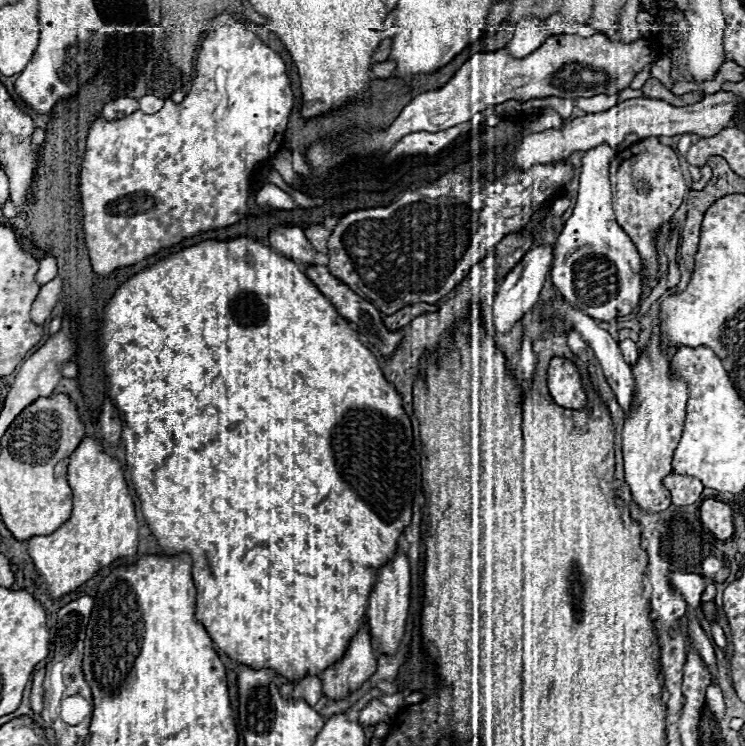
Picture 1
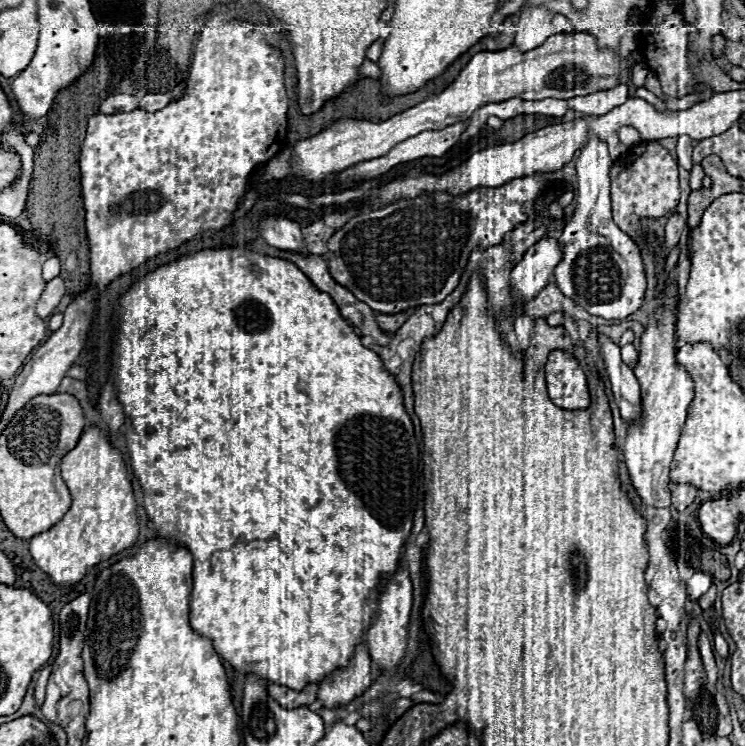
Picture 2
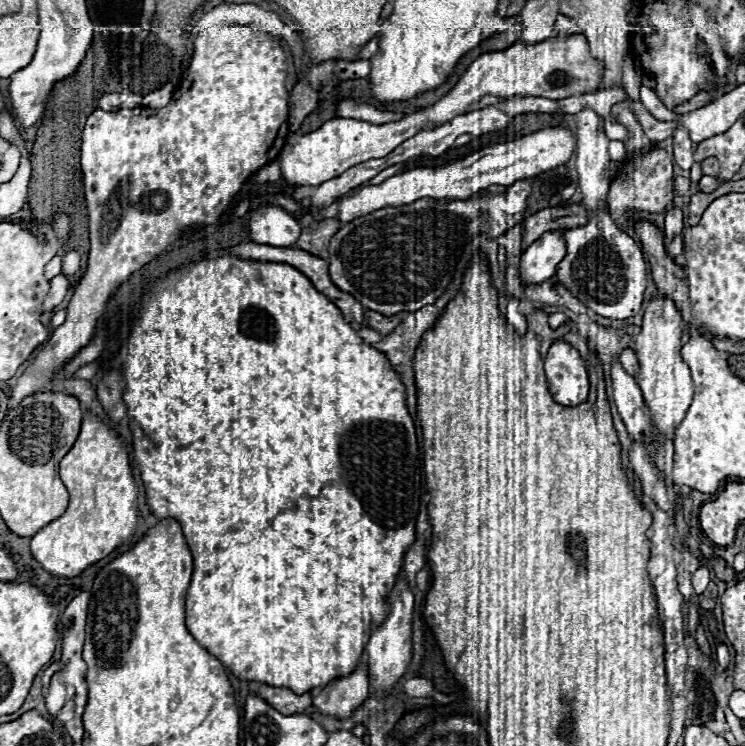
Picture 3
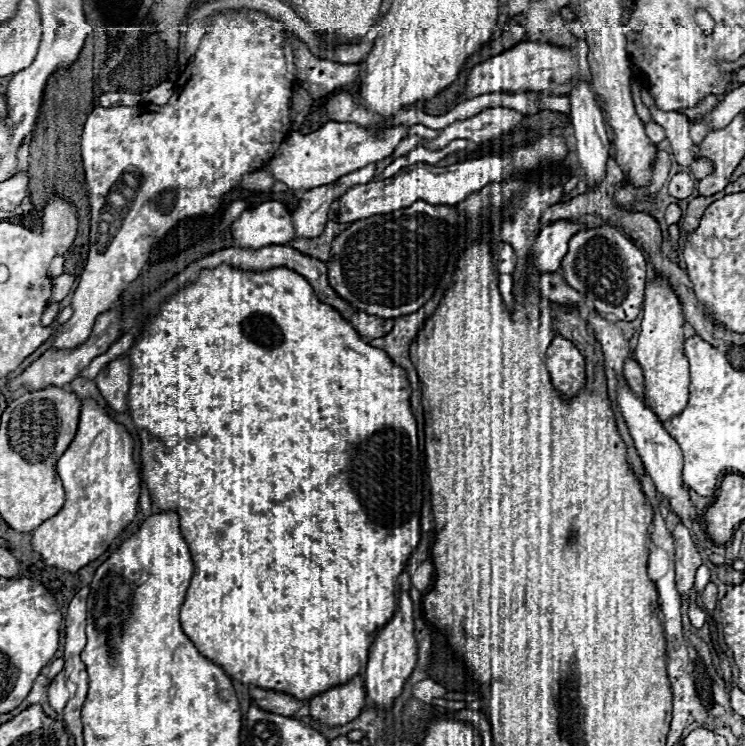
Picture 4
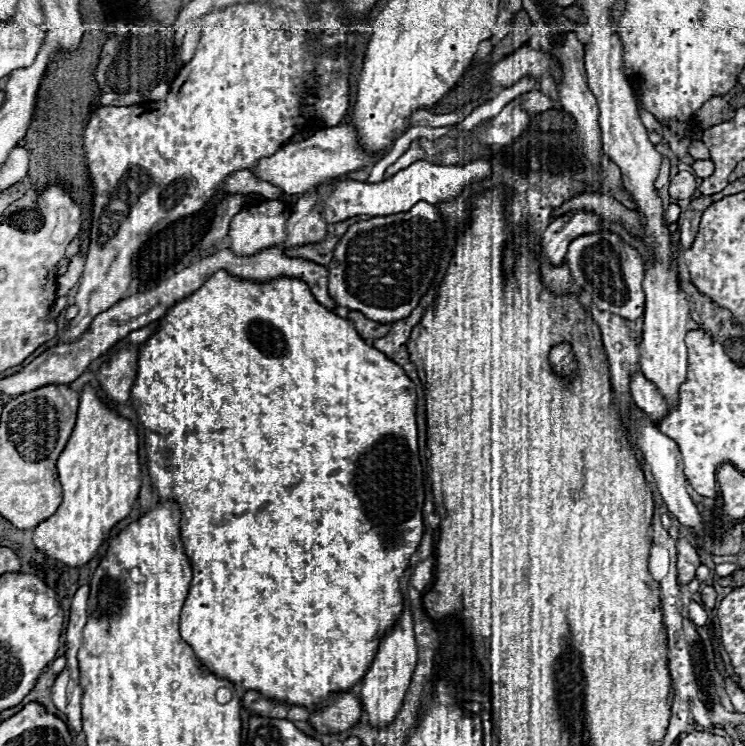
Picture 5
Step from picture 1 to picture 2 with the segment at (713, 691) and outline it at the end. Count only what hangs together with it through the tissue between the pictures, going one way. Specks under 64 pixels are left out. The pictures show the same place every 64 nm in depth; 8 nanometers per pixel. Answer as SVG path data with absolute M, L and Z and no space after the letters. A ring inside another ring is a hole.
M700 632L698 636L698 648L700 648L700 656L702 656L702 662L704 662L704 668L706 668L706 674L708 674L708 692L714 696L716 694L716 680L718 680L718 674L716 674L716 662L714 662L714 656L712 656L712 646L706 638L704 632Z

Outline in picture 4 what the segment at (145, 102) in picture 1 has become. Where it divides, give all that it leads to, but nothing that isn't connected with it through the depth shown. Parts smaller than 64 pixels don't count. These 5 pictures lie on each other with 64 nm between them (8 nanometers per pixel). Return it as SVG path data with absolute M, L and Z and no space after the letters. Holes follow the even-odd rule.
M164 82L164 84L156 86L156 88L152 88L152 90L148 92L146 100L148 100L148 102L152 102L152 104L162 106L162 104L166 104L166 102L168 102L170 94L172 94L172 84L170 84L170 82Z

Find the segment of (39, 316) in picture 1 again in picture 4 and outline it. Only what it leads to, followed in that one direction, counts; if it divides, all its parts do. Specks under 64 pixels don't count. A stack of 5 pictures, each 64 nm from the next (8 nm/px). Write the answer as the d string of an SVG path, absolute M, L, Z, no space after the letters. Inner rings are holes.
M64 272L62 276L56 276L52 282L54 282L54 288L52 288L52 298L50 302L60 302L72 288L74 280L78 278L78 272Z

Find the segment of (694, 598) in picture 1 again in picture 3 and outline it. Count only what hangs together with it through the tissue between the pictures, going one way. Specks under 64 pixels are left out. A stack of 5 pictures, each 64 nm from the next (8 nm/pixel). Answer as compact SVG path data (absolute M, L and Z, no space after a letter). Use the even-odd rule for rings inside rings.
M700 566L700 568L696 570L696 574L692 576L694 592L696 592L696 594L702 594L702 592L706 590L708 582L710 582L710 572L708 572L708 568L706 568L706 566Z

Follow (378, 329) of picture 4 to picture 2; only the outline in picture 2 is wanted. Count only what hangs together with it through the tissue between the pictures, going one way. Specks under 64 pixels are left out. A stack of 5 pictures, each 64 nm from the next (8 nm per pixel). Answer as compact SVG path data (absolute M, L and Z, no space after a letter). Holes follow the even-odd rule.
M398 312L398 314L378 314L376 316L376 324L380 326L380 330L382 332L386 332L386 334L394 334L406 320L408 320L408 316L410 316L412 312Z

